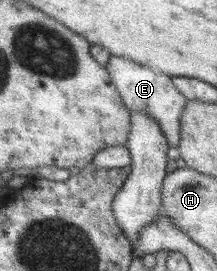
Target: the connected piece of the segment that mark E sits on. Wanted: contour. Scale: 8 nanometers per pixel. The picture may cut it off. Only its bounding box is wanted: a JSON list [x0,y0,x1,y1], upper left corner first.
[107,55,190,148]

